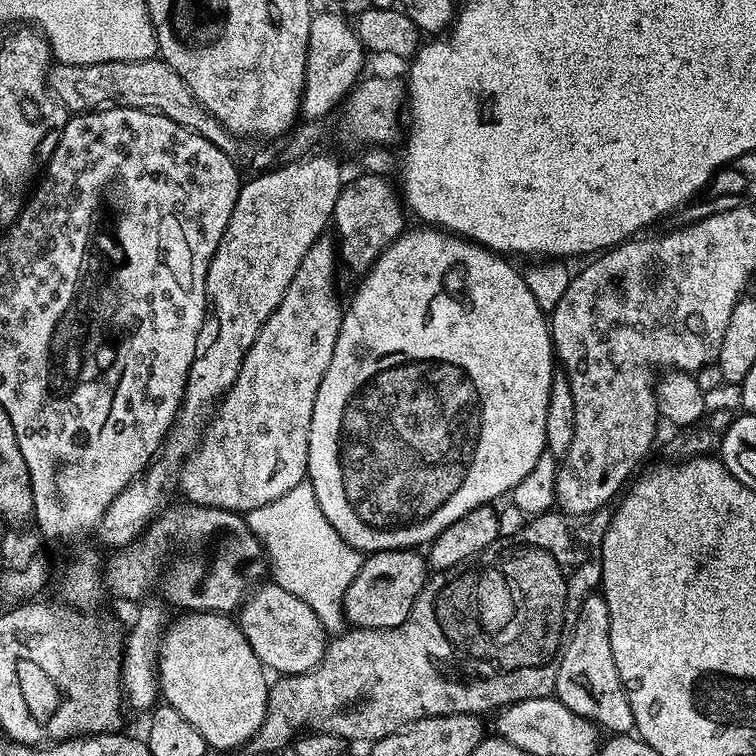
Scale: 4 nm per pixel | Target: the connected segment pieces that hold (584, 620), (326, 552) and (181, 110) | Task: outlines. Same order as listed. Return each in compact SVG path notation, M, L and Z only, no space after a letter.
M589 594L583 597L580 604L576 625L573 628L571 625L570 635L567 637L562 648L562 655L559 657L560 665L556 675L555 699L561 700L574 714L586 718L605 733L631 733L634 725L628 694L624 691L622 682L618 678L618 666L614 666L614 654L610 650L610 610L606 606L603 595L600 594Z
M307 482L294 486L294 490L282 494L282 498L274 498L274 502L247 512L246 519L249 530L264 547L274 583L302 598L302 602L318 614L325 633L345 631L344 592L350 590L350 582L354 582L358 574L362 553L349 546L338 530L326 522L326 514L322 514L322 506L316 501L314 486Z
M162 58L135 60L134 62L102 62L101 64L53 63L48 70L48 90L69 113L101 112L111 108L146 110L186 126L194 134L214 142L222 154L229 156L241 169L248 168L256 160L256 150L241 137L234 135L186 86L186 82Z

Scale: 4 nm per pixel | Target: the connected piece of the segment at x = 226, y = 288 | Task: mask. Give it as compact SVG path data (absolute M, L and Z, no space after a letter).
M305 154L299 160L281 163L281 168L276 168L273 172L264 172L261 176L256 176L253 180L245 179L240 185L240 193L234 202L234 210L230 214L230 222L226 226L226 230L222 234L222 238L218 242L218 250L214 254L214 258L208 267L208 277L206 278L206 286L208 287L207 303L210 305L210 312L216 315L216 337L212 341L203 345L202 351L197 355L196 361L190 366L188 371L188 381L184 387L184 400L180 404L180 411L176 413L176 423L172 425L172 429L168 431L164 438L162 451L158 458L153 459L152 463L144 469L143 473L136 477L126 490L122 490L122 494L118 494L114 498L114 502L106 510L106 514L102 518L98 535L108 544L113 544L113 549L122 550L127 544L134 543L135 540L143 536L148 525L160 515L161 511L169 507L170 501L173 499L172 491L175 493L178 488L178 477L182 467L182 461L199 445L200 437L205 428L210 423L210 418L215 416L216 409L222 397L228 393L230 386L238 378L238 370L242 366L242 362L246 358L246 354L250 350L250 346L254 346L254 338L258 338L258 334L262 330L262 326L266 322L266 318L270 318L270 314L274 314L274 310L282 302L282 298L286 294L286 286L290 286L290 282L294 278L294 274L298 274L298 266L302 266L302 258L306 254L306 250L310 250L310 246L314 246L314 242L321 239L325 235L324 227L332 224L332 215L334 214L334 206L338 202L338 194L342 187L342 179L340 180L340 164L332 156L314 156L315 154Z

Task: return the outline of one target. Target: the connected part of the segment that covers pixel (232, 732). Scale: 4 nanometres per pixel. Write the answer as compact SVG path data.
M185 611L169 623L158 653L160 693L163 703L170 705L202 738L209 749L221 748L228 752L231 748L243 749L252 735L260 729L266 718L268 705L269 677L260 659L250 650L250 642L242 634L239 623L231 615L222 612Z

